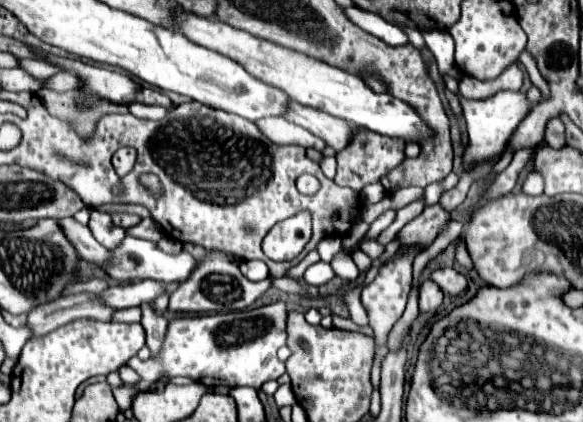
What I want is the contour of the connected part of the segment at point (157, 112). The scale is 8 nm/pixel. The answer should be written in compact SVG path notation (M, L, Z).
M143 103L129 105L129 111L141 119L163 119L171 109L173 109L173 105L171 107L151 107L151 105L143 105Z

